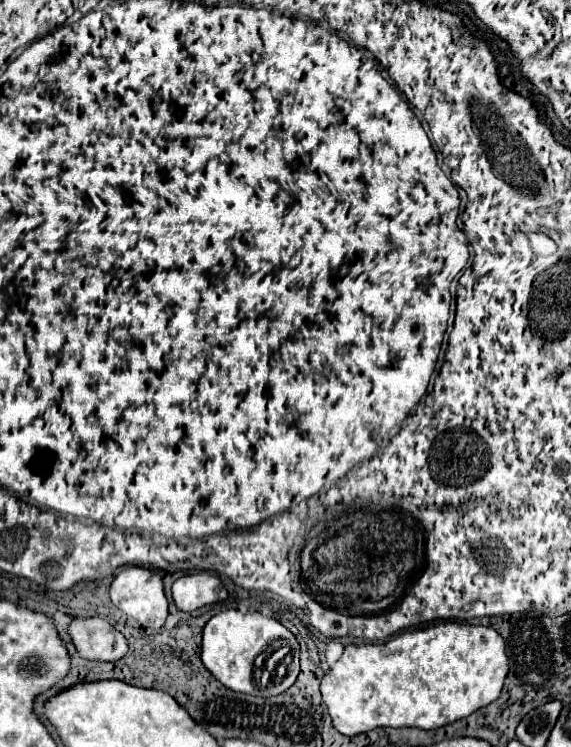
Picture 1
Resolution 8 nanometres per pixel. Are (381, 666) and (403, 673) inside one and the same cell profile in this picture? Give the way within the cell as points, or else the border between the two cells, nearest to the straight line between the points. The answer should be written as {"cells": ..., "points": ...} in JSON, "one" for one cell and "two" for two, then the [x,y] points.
{"cells":"one","points":[[396,663]]}

